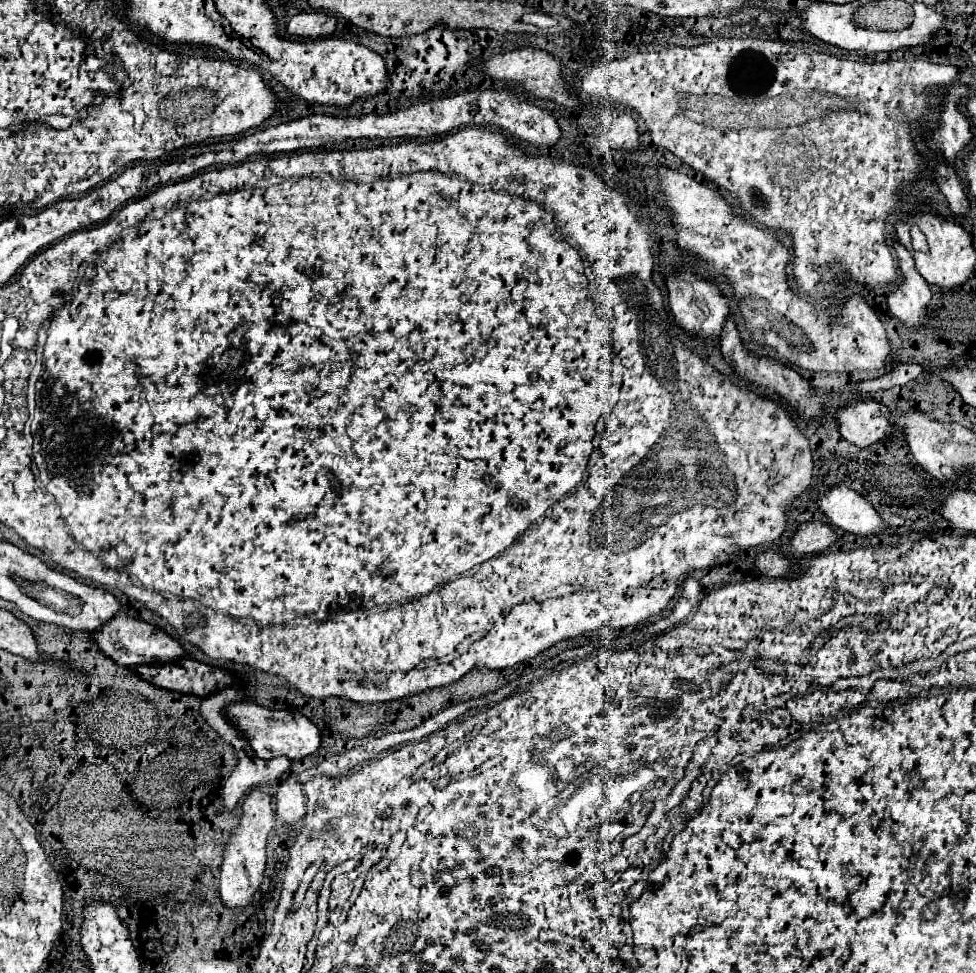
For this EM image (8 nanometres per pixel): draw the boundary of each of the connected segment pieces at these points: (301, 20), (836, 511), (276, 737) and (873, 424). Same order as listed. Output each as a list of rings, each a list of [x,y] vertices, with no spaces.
[[[322,11],[294,15],[286,25],[288,35],[304,37],[304,39],[316,39],[316,37],[332,35],[334,29],[336,29],[336,17],[322,13]]]
[[[836,485],[826,495],[820,495],[818,505],[834,525],[848,533],[870,537],[882,535],[888,529],[870,501],[846,485]]]
[[[236,703],[226,709],[230,721],[244,733],[244,737],[250,741],[252,749],[260,759],[272,759],[272,757],[288,757],[290,761],[304,759],[306,755],[312,755],[322,745],[322,735],[318,727],[296,711],[276,711],[266,709],[256,703]]]
[[[860,401],[836,413],[840,433],[846,441],[860,449],[872,449],[878,441],[892,437],[894,425],[890,423],[890,409],[876,401]]]

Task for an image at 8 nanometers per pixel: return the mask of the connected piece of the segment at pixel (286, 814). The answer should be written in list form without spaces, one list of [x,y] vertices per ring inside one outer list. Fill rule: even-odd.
[[[314,769],[304,771],[300,775],[290,775],[284,783],[280,783],[276,793],[276,815],[278,821],[292,827],[306,815],[306,797],[302,793],[304,783],[314,775]]]

